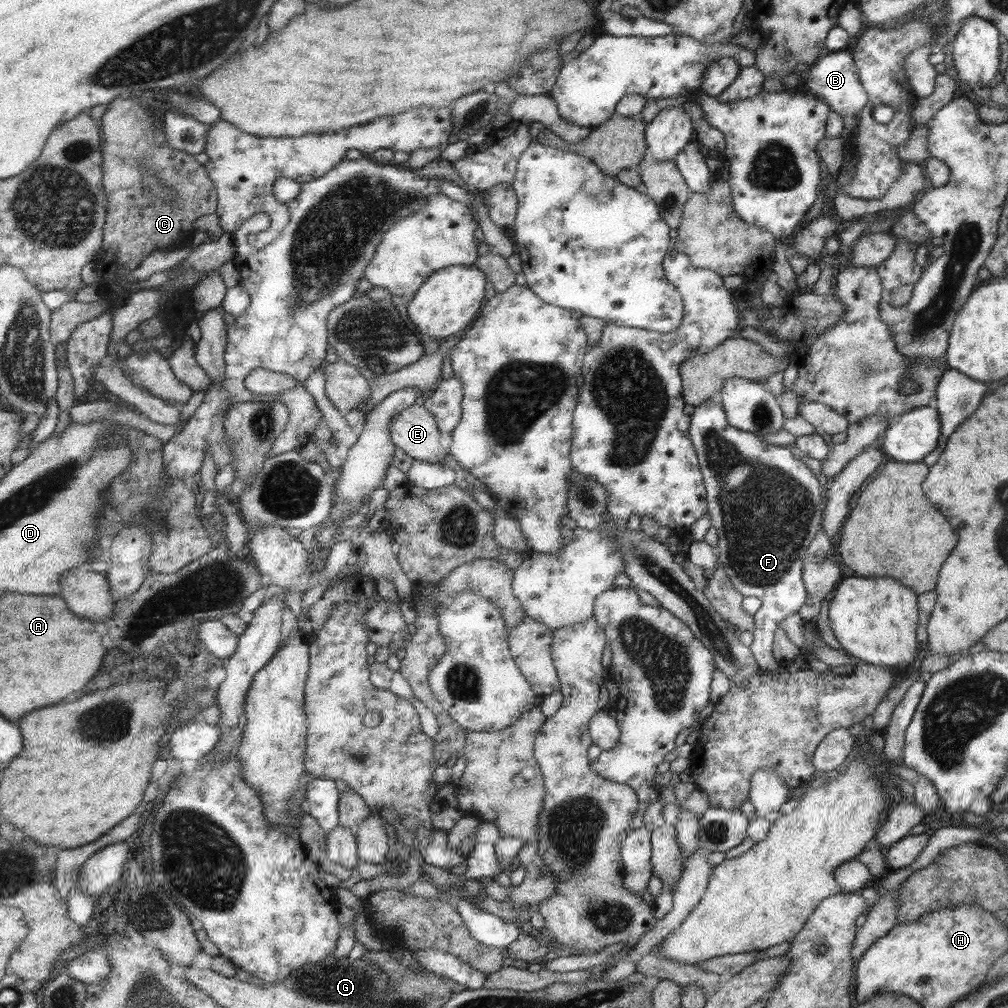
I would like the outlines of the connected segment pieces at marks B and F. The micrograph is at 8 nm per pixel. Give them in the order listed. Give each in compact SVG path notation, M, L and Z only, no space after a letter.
M848 50L828 51L819 56L806 73L803 87L807 92L823 99L830 110L842 118L842 144L849 144L849 140L853 136L853 130L855 130L855 114L867 104L868 96L858 78L858 69Z
M711 397L694 407L689 429L690 441L697 451L699 470L705 484L707 517L717 532L715 548L719 564L729 578L729 584L739 594L760 600L761 606L753 615L753 640L749 647L759 669L775 671L780 666L773 655L775 629L783 618L799 610L807 596L806 588L801 584L801 558L805 558L805 549L813 540L821 520L819 480L789 449L763 443L759 439L760 435L731 427L725 412Z

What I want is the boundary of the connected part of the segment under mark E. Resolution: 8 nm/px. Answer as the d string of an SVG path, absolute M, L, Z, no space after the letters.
M419 401L398 411L389 421L389 440L413 460L443 463L449 445L435 418Z

